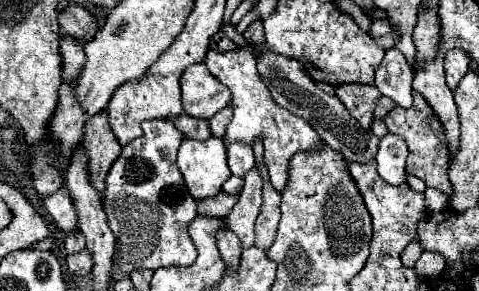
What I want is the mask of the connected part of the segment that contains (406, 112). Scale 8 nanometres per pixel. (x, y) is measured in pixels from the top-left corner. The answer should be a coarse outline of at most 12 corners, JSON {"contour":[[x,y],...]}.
{"contour":[[420,93],[382,123],[408,149],[406,171],[452,193],[444,127]]}

